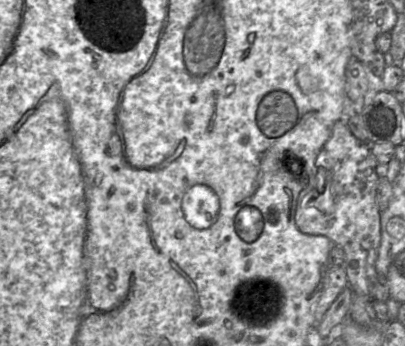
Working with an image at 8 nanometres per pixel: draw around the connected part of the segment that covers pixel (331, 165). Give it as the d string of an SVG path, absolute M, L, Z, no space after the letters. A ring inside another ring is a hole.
M339 119L316 157L317 174L308 179L307 187L302 188L295 212L295 224L299 231L326 236L343 249L348 286L354 294L371 298L377 280L375 262L381 240L381 212L376 203L377 164L370 144L354 137L346 120Z

